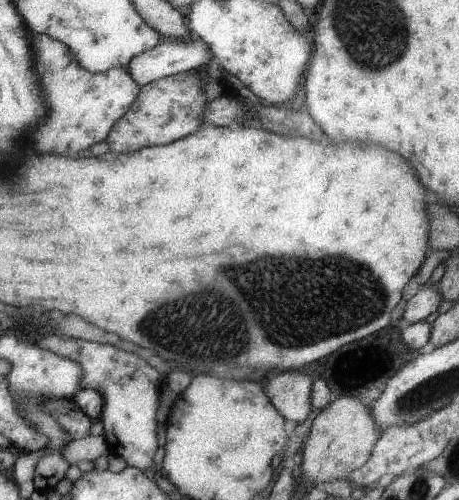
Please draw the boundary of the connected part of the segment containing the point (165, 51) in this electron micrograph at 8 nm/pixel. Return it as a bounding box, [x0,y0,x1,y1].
[125,38,213,87]

